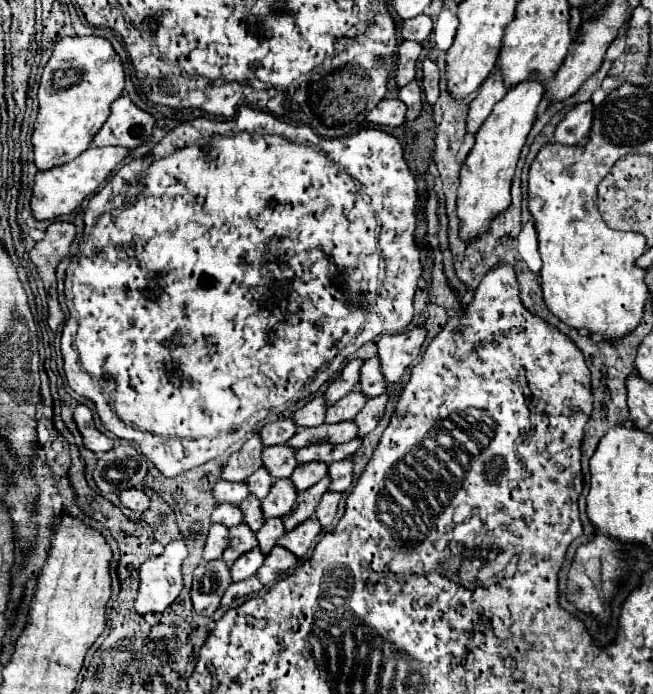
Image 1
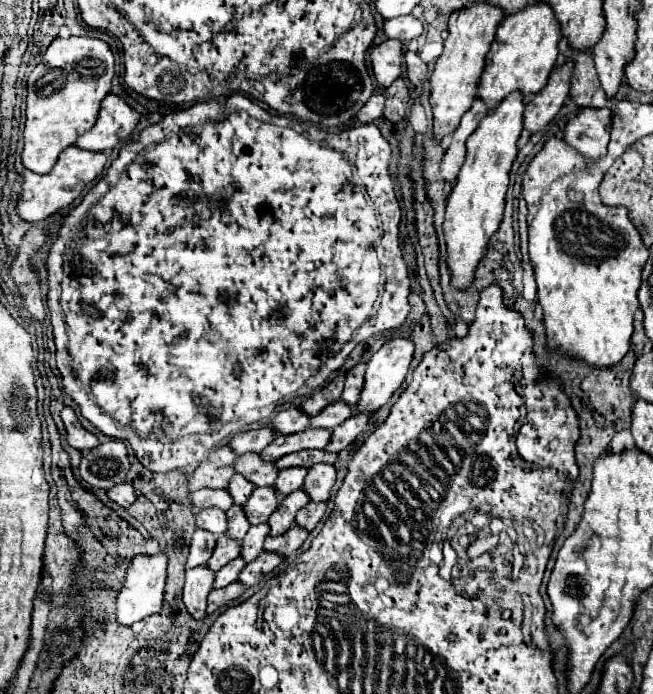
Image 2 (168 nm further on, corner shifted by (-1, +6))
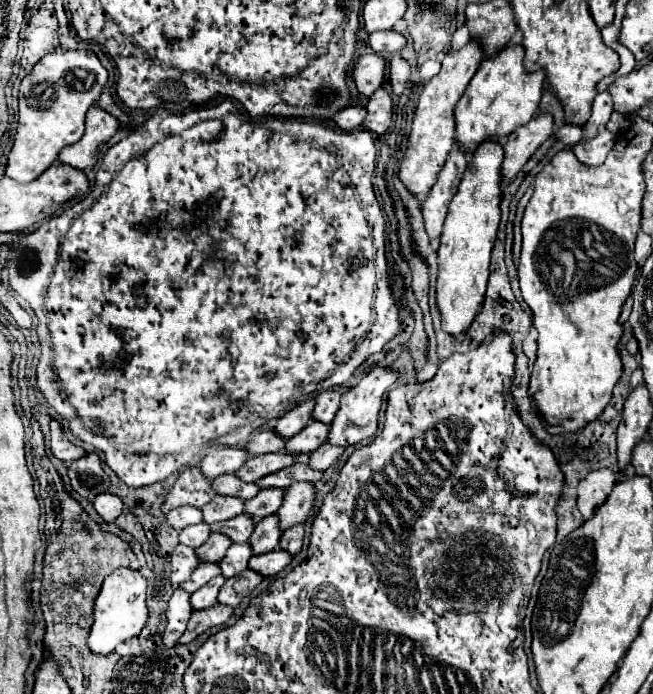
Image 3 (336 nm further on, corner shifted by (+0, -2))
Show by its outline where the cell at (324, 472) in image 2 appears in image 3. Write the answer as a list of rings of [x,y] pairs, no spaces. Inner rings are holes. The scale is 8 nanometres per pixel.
[[[300,481],[300,483],[288,487],[286,495],[284,495],[284,503],[278,509],[280,529],[284,531],[292,525],[304,523],[310,517],[310,513],[314,511],[314,507],[316,507],[316,487],[314,487],[314,483]]]

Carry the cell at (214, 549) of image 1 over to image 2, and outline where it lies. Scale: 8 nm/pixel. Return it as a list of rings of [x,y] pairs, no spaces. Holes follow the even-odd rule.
[[[197,529],[191,537],[191,543],[189,543],[189,555],[187,555],[185,567],[193,569],[197,565],[205,565],[205,561],[213,553],[215,541],[217,541],[217,537],[213,537],[213,533],[205,533],[203,529]]]

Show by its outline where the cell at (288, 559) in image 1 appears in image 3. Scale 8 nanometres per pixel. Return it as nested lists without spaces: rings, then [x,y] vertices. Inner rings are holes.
[[[246,569],[244,573],[230,577],[224,583],[224,587],[220,589],[218,601],[224,605],[230,605],[230,607],[238,607],[242,603],[242,599],[248,597],[262,583],[262,579],[264,577],[260,573],[256,573],[254,569]]]

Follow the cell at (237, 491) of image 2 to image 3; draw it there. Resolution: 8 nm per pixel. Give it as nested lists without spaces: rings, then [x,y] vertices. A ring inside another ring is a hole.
[[[216,495],[208,505],[202,507],[202,511],[204,511],[204,521],[212,525],[244,513],[244,501],[240,501],[240,497]]]

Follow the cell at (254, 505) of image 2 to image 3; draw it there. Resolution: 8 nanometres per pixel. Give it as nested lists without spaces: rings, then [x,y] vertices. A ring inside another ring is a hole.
[[[242,513],[228,521],[220,521],[220,523],[212,525],[212,531],[220,531],[220,533],[228,535],[234,543],[246,543],[248,537],[252,535],[254,527],[256,527],[256,521],[252,521],[252,517]]]

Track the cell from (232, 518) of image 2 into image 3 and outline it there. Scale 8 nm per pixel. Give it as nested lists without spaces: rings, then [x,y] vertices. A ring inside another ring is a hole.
[[[212,533],[212,537],[202,547],[198,547],[196,553],[202,561],[220,561],[230,545],[232,543],[228,541],[228,537],[224,537],[222,533]]]

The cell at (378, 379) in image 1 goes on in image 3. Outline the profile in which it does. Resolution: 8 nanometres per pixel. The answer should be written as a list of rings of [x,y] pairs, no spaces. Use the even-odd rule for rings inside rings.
[[[340,387],[340,389],[332,389],[332,391],[322,391],[316,397],[316,409],[314,409],[314,419],[322,421],[322,423],[332,423],[332,417],[336,417],[338,409],[340,409],[340,397],[348,391],[350,387]]]

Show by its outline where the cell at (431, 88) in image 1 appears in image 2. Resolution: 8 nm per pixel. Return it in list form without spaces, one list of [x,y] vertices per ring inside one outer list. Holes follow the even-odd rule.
[[[405,51],[403,59],[407,65],[407,79],[413,85],[421,85],[425,81],[425,75],[427,75],[427,65],[419,59],[419,55],[415,51]]]

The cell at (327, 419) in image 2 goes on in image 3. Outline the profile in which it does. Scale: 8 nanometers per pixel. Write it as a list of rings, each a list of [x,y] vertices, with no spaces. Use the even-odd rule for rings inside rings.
[[[312,421],[308,427],[302,429],[302,433],[288,439],[286,451],[288,453],[312,453],[326,441],[328,429],[330,425],[324,425],[322,421]]]

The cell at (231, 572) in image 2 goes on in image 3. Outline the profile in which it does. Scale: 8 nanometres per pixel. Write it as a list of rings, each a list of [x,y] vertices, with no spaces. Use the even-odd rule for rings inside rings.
[[[218,575],[212,581],[208,581],[208,585],[204,585],[202,589],[198,589],[196,593],[192,593],[192,607],[194,609],[208,609],[212,605],[216,605],[216,597],[220,593],[220,587],[226,583],[226,577]]]

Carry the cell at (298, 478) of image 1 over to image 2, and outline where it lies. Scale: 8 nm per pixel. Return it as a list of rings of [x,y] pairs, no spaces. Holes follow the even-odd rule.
[[[283,469],[279,475],[277,475],[277,481],[275,481],[275,491],[279,495],[289,495],[297,489],[301,489],[303,485],[303,479],[305,479],[305,473],[307,469]]]

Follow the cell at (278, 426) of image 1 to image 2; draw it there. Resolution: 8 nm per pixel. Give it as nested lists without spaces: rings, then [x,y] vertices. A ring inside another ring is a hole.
[[[259,427],[259,429],[251,429],[251,431],[245,431],[245,433],[239,433],[239,435],[231,437],[231,439],[227,441],[227,447],[229,447],[235,455],[259,453],[259,451],[263,451],[273,439],[275,439],[273,429],[269,429],[269,427]]]

